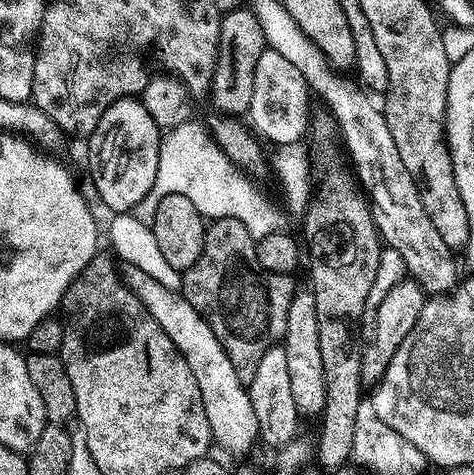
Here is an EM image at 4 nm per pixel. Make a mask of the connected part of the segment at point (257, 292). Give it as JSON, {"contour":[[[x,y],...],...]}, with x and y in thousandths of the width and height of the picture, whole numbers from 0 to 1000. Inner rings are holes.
{"contour":[[[458,459],[437,469],[430,486],[430,520],[409,547],[399,568],[384,577],[384,617],[388,629],[428,661],[443,682],[451,707],[468,724],[477,749],[485,749],[485,766],[494,766],[494,783],[502,800],[517,808],[536,800],[536,783],[544,783],[544,766],[570,731],[597,722],[603,699],[603,665],[612,657],[616,625],[624,621],[629,596],[614,575],[578,577],[555,568],[540,545],[540,507],[523,486],[525,469],[504,459]]]}

